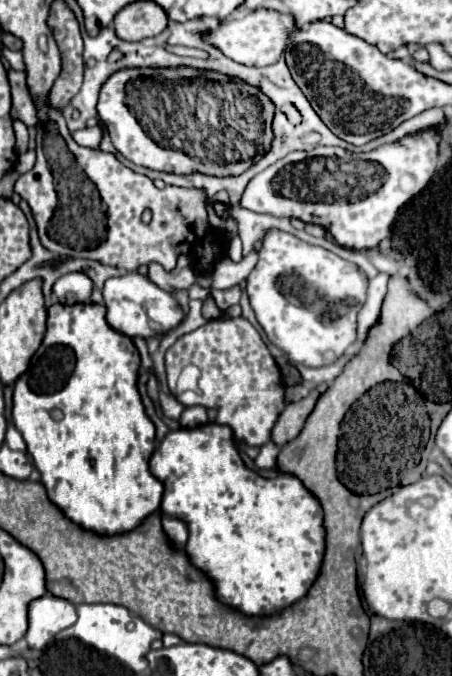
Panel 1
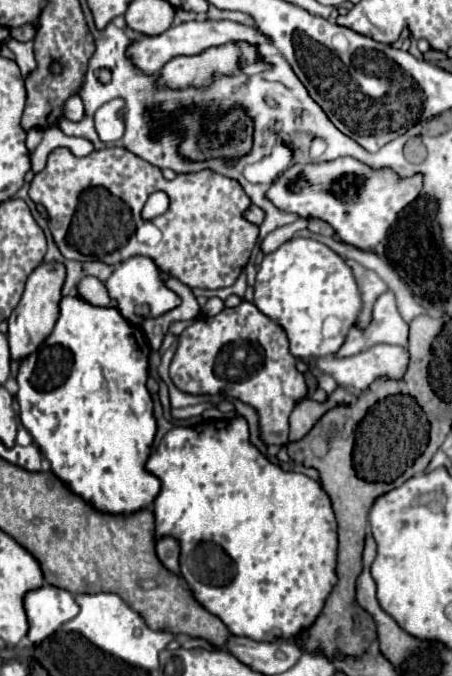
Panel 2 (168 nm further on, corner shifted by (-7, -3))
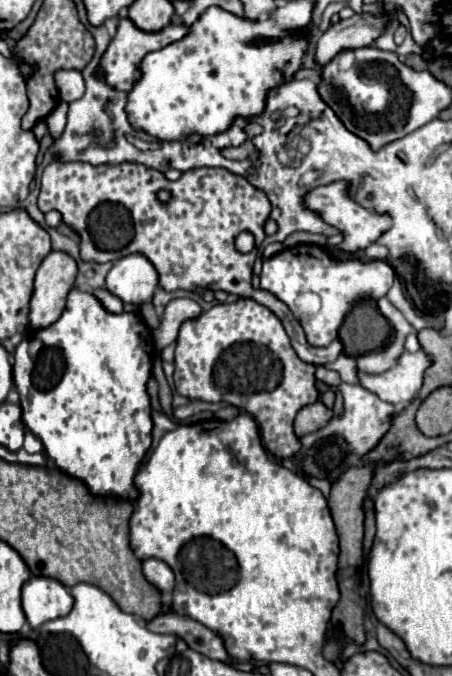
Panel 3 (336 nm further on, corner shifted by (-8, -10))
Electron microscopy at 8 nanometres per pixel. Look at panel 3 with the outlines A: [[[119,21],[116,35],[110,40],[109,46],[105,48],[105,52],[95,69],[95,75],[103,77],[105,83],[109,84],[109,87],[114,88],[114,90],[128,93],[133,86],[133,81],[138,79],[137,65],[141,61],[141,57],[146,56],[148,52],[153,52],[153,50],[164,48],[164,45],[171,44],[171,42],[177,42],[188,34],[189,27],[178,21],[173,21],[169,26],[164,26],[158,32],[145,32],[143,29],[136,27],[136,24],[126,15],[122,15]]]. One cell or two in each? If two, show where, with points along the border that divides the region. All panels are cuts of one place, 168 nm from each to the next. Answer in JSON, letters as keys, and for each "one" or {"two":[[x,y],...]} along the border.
{"A":"one"}

